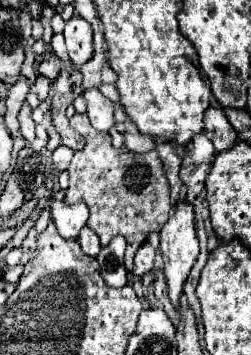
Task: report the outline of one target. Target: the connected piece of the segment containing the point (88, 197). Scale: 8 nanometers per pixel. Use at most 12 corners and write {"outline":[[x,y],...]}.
{"outline":[[86,114],[66,204],[90,208],[104,246],[128,242],[126,270],[170,218],[156,150],[116,150]]}

